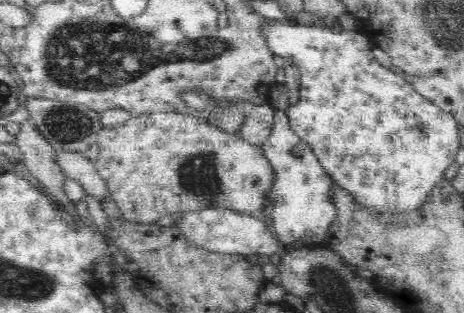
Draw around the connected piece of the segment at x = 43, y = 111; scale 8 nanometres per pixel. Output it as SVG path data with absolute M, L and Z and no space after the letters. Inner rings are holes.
M28 98L25 107L29 112L29 120L58 153L83 152L86 148L93 147L98 142L100 130L104 128L98 112L76 102Z

